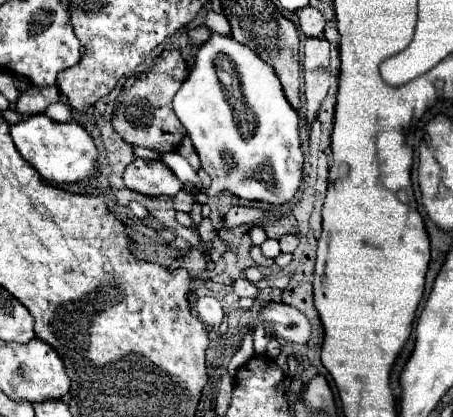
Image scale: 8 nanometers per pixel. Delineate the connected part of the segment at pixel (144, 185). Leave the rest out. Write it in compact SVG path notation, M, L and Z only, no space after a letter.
M135 159L127 165L123 173L123 183L127 189L133 189L143 195L177 195L183 189L183 183L163 161L145 161Z

